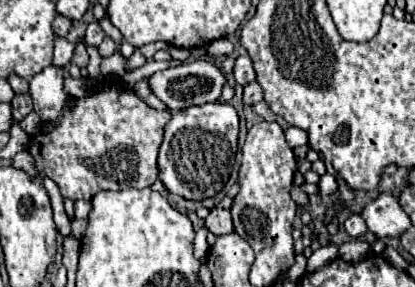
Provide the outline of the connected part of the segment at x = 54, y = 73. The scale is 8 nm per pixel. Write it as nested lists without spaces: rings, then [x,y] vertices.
[[[56,66],[44,68],[30,82],[30,94],[34,100],[34,112],[42,122],[56,120],[62,112],[66,92],[64,92],[64,70]]]

